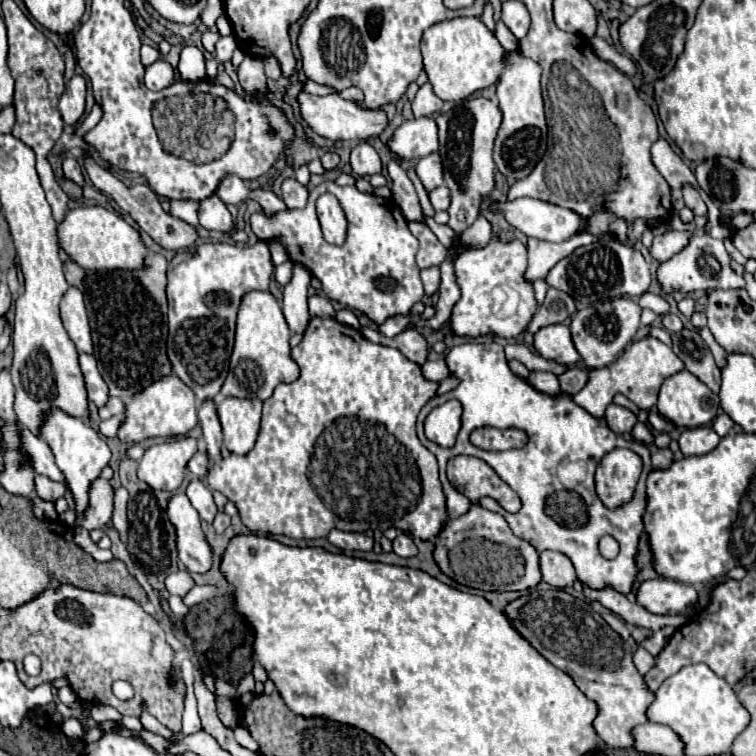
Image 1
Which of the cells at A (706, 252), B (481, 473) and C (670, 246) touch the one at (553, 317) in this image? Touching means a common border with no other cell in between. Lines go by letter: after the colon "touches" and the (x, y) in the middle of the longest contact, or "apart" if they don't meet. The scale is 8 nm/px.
A: apart
B: apart
C: apart

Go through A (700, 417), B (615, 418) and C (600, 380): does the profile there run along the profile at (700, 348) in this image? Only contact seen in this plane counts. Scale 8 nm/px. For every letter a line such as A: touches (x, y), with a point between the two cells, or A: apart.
A: touches (700, 381)
B: apart
C: touches (677, 356)

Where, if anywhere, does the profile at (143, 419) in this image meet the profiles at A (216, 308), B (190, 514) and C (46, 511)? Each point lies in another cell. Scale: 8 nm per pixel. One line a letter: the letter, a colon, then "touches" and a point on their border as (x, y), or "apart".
A: touches (186, 385)
B: apart
C: apart

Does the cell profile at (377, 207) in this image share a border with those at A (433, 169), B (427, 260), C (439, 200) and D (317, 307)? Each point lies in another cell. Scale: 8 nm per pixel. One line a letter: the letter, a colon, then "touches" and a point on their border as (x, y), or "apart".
A: apart
B: touches (418, 244)
C: apart
D: touches (325, 295)

